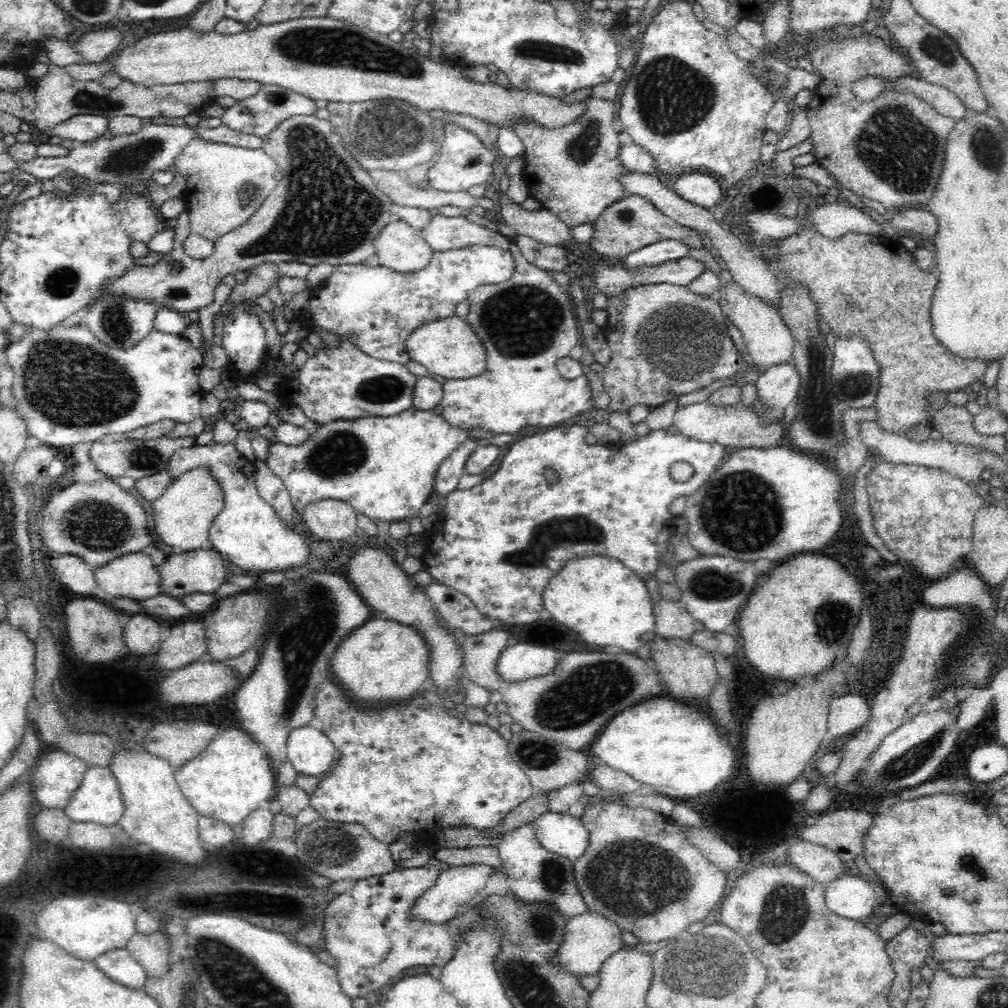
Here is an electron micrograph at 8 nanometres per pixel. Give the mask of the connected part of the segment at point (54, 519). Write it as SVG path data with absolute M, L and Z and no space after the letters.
M114 479L98 483L64 483L47 498L40 514L40 536L43 545L55 555L80 556L93 569L98 569L118 556L142 552L153 544L148 531L146 515L136 499L121 489Z

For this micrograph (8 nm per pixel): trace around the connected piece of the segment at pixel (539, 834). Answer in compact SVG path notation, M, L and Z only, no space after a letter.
M543 812L530 823L536 840L550 852L574 862L588 846L589 834L581 817L568 812Z

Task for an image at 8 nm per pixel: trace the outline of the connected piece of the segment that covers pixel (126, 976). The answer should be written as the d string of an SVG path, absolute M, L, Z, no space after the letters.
M126 948L110 949L93 961L108 978L130 988L143 989L146 979L143 968L130 956Z

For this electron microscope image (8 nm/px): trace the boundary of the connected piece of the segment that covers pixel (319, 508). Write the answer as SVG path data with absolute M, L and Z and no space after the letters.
M320 500L308 504L304 511L308 534L316 539L342 541L358 537L358 514L343 500Z

